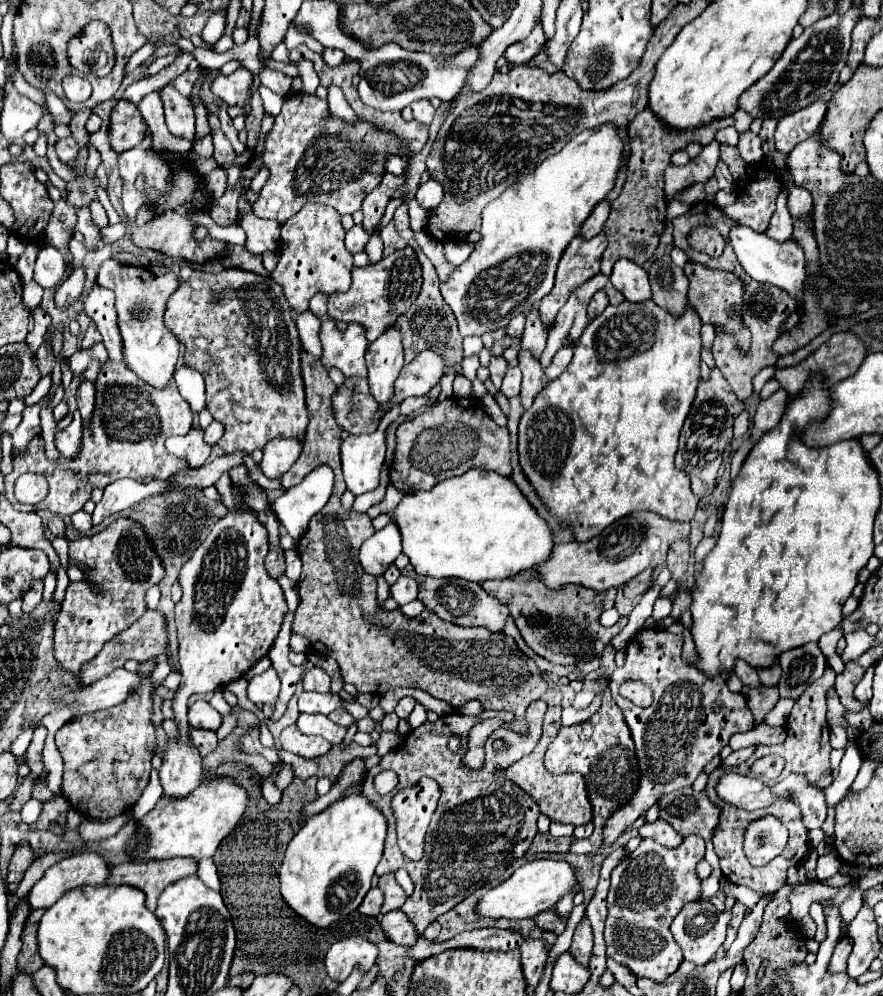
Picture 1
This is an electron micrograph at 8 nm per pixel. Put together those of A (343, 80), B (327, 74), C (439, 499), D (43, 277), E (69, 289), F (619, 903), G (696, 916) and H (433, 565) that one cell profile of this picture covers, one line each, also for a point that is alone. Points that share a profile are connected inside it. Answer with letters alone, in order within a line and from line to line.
A B
C H
D
E
F
G

